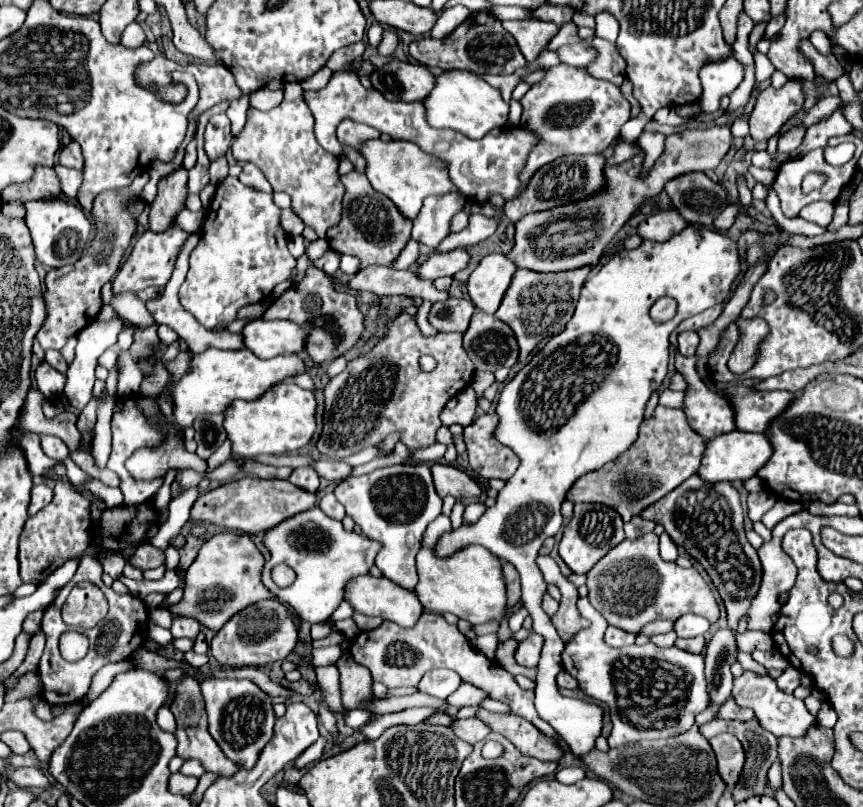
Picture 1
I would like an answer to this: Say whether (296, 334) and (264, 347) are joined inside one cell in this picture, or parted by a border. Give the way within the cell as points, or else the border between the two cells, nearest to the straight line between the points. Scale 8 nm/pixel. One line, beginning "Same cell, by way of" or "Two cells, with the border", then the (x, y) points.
Same cell, by way of (264, 346)

